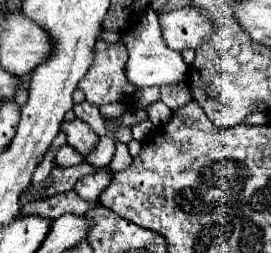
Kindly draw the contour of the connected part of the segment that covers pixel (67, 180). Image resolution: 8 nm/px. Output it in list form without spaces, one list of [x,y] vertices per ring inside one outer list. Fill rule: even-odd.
[[[79,163],[79,165],[73,165],[73,167],[59,167],[59,165],[55,165],[51,175],[45,179],[45,187],[43,189],[39,189],[39,187],[35,187],[31,183],[31,185],[27,185],[23,189],[23,193],[27,193],[31,199],[53,197],[57,193],[65,193],[65,191],[73,189],[75,181],[79,181],[85,175],[97,173],[99,169],[107,169],[107,167],[95,167],[91,163]]]

